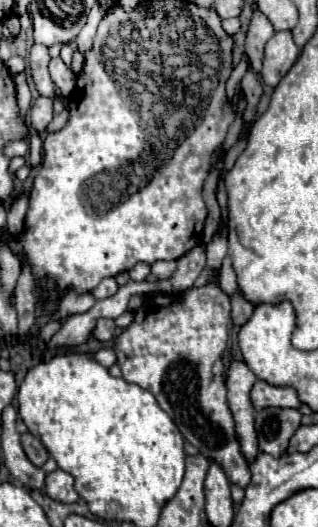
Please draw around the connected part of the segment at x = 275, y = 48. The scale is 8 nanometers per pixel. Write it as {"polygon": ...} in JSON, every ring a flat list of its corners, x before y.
{"polygon":[[276,32,264,52,264,66,262,66,262,82,268,86,276,86,280,78,290,70,290,66,296,62,300,54,300,48,294,44,290,32]]}

